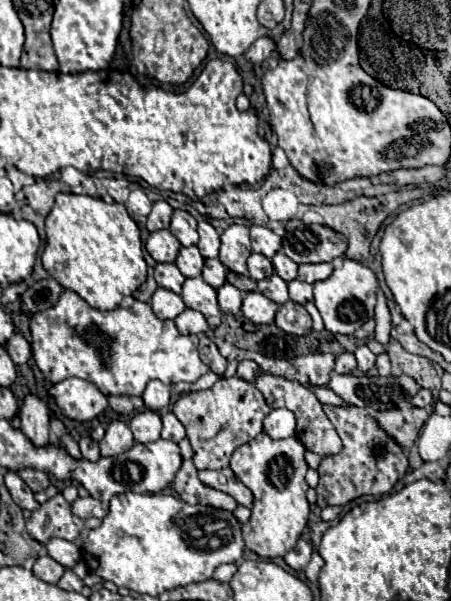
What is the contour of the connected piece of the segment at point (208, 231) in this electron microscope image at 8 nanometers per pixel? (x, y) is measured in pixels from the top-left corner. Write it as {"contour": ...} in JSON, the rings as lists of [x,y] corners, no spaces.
{"contour":[[[206,220],[198,222],[198,250],[204,258],[218,258],[218,250],[220,250],[220,234],[214,230],[214,226]]]}

